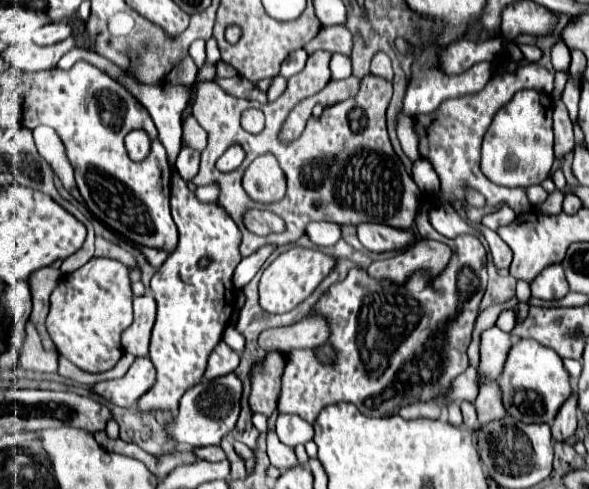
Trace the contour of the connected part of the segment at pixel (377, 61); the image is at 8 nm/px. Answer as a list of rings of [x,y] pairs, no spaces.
[[[377,52],[373,56],[373,62],[371,62],[371,70],[369,70],[373,76],[379,76],[379,78],[385,78],[385,80],[393,80],[393,68],[391,68],[391,60],[387,54],[383,52]]]

